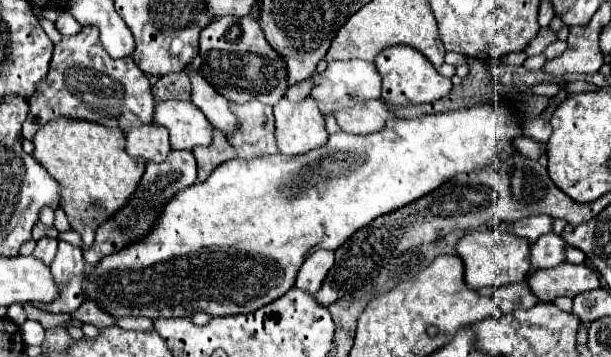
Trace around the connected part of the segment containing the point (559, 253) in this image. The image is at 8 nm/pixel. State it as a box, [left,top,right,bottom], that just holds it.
[532,234,566,268]

